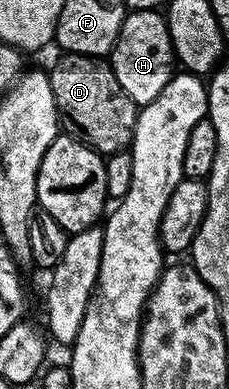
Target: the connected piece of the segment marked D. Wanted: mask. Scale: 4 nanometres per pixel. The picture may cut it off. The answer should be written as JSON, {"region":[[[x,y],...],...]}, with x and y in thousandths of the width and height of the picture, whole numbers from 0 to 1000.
{"region":[[[271,136],[262,141],[266,152],[236,165],[231,172],[210,172],[205,188],[214,203],[223,206],[223,237],[240,237],[240,278],[249,280],[249,308],[262,332],[279,337],[288,347],[306,355],[336,355],[349,365],[371,365],[402,380],[402,386],[424,388],[428,396],[445,401],[472,401],[485,396],[533,393],[576,368],[581,342],[598,326],[598,288],[603,270],[594,262],[572,257],[572,247],[555,247],[555,237],[537,237],[537,216],[520,216],[520,206],[502,195],[489,167],[454,147],[410,144],[402,139],[288,139]]]}

